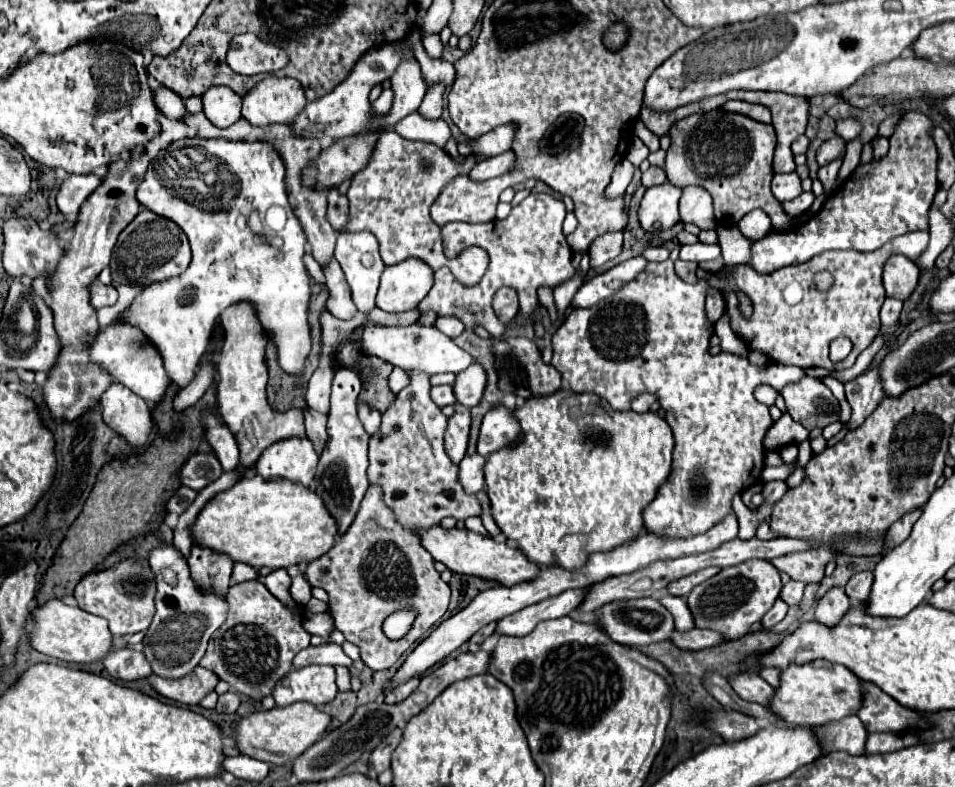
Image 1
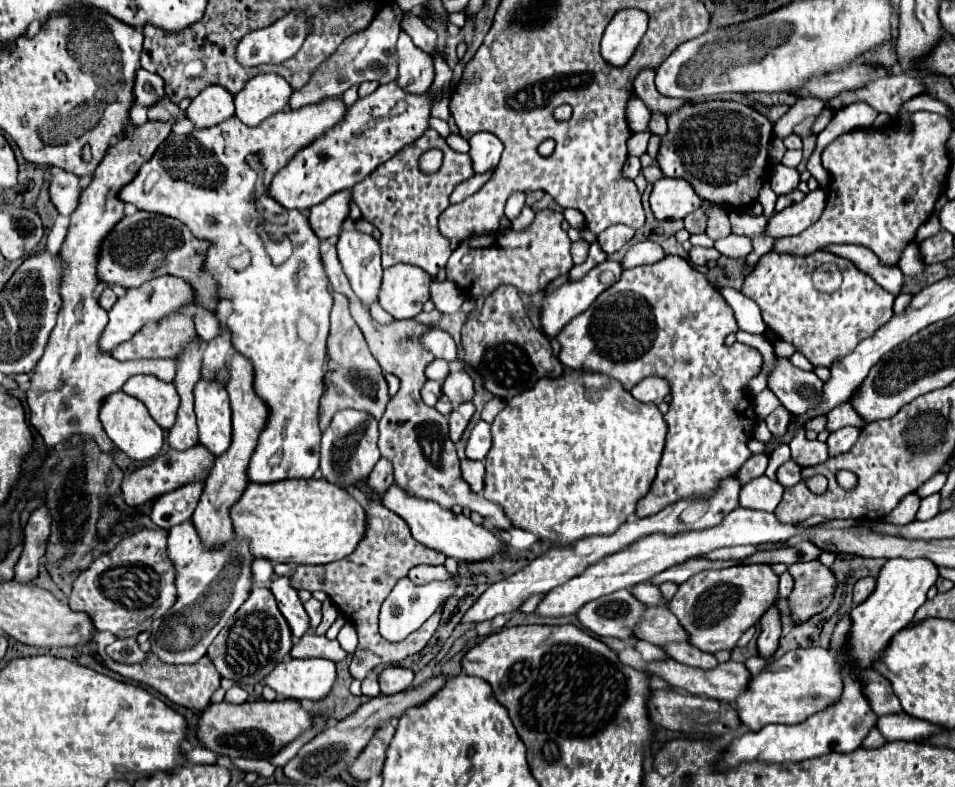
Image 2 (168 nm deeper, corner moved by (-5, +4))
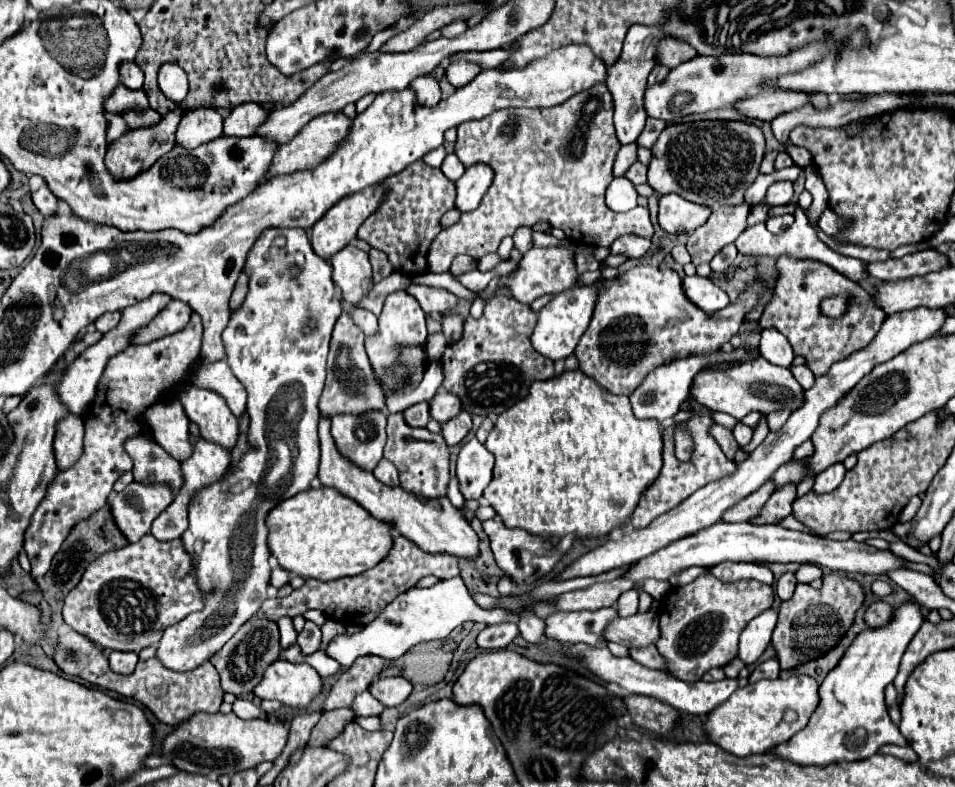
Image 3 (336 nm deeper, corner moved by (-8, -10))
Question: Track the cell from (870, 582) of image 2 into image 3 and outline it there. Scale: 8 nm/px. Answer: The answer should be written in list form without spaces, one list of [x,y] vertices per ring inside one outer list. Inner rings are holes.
[[[876,600],[876,602],[872,602],[870,608],[866,610],[864,620],[866,620],[866,624],[868,624],[870,628],[872,628],[872,626],[880,628],[882,624],[886,624],[886,620],[890,620],[890,616],[892,616],[892,606],[886,604],[886,602],[882,602],[882,600]]]

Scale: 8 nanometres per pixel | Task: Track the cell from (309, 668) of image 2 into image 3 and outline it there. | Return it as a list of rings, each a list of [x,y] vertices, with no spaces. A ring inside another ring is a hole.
[[[276,660],[262,684],[254,688],[258,698],[278,700],[290,708],[308,708],[316,696],[322,692],[320,674],[308,664],[292,664],[288,660]]]

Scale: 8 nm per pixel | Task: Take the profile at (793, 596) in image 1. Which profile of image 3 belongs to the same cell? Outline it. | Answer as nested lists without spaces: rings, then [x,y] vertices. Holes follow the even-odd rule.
[[[792,572],[784,574],[778,582],[776,582],[776,594],[782,598],[782,600],[790,600],[792,594],[794,594],[794,588],[796,588],[796,578]]]

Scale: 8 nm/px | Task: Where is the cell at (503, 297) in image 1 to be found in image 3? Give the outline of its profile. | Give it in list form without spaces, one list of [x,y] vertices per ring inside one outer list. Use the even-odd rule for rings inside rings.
[[[496,292],[496,296],[484,306],[484,314],[474,320],[468,318],[464,322],[464,332],[462,338],[456,344],[446,346],[446,352],[442,356],[442,368],[444,368],[444,382],[442,386],[456,394],[462,400],[462,406],[466,412],[470,414],[502,414],[504,410],[508,410],[510,406],[514,406],[518,402],[518,398],[526,398],[528,390],[532,386],[532,382],[536,380],[550,380],[554,378],[554,362],[550,358],[544,358],[542,354],[538,354],[532,348],[530,336],[532,330],[536,326],[536,314],[532,312],[532,308],[528,304],[522,304],[514,298],[510,298],[510,294],[506,292]]]

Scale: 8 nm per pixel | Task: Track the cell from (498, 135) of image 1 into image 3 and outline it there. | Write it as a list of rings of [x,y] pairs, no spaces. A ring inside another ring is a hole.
[[[474,164],[466,168],[464,176],[456,182],[458,184],[458,196],[456,196],[456,208],[462,212],[476,210],[490,188],[494,180],[494,170],[488,164]]]

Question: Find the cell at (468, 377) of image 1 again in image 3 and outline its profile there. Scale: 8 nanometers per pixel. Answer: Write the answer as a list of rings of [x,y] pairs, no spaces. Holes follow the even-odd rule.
[[[440,388],[430,402],[430,416],[438,422],[448,422],[458,412],[462,412],[462,402],[458,400],[458,396],[452,396],[450,392]]]

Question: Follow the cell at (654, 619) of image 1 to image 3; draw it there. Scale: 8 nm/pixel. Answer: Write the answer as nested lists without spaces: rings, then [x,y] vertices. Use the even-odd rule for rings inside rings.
[[[616,608],[582,610],[582,612],[558,612],[546,618],[546,636],[568,644],[590,644],[606,648],[608,640],[604,632],[608,624],[618,618]]]

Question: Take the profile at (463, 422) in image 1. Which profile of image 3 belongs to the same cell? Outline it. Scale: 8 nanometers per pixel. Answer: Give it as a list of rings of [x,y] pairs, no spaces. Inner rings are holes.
[[[464,410],[458,416],[454,416],[450,422],[442,424],[442,436],[448,446],[456,446],[470,432],[470,428],[472,428],[472,418]]]

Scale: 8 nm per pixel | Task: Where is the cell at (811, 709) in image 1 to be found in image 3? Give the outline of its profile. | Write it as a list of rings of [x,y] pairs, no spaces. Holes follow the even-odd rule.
[[[790,676],[776,680],[758,680],[746,688],[738,688],[726,704],[708,714],[706,732],[712,742],[734,756],[752,756],[770,752],[770,748],[790,740],[800,732],[818,708],[820,682],[812,676]]]

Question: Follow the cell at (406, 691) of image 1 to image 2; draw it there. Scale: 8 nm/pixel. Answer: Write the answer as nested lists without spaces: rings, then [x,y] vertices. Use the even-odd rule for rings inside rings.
[[[389,666],[379,674],[379,686],[381,694],[397,694],[409,688],[413,682],[413,670],[401,668],[401,666]]]

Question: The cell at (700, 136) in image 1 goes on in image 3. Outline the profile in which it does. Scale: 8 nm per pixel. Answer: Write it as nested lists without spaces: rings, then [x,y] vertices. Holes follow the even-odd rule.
[[[700,120],[690,124],[670,124],[652,148],[648,184],[658,194],[678,194],[688,202],[718,208],[722,204],[742,204],[746,190],[760,174],[766,152],[762,130],[746,120]]]

